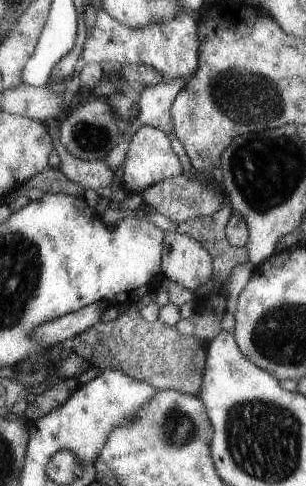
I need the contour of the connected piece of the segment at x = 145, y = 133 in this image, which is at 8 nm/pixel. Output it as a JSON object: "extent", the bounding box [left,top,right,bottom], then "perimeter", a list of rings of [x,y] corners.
{"extent":[121,125,182,194],"perimeter":[[[145,125],[139,127],[129,141],[129,147],[122,163],[123,180],[121,187],[127,193],[138,194],[148,187],[163,181],[165,178],[178,176],[182,173],[181,161],[171,148],[171,141],[162,129]]]}

